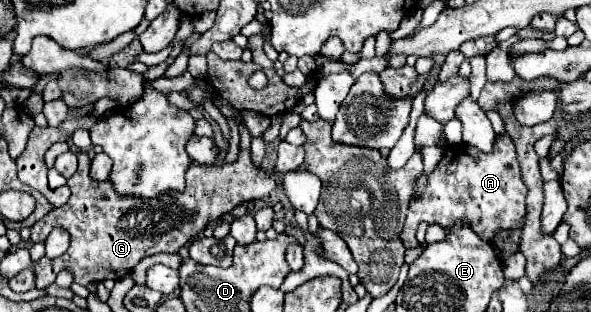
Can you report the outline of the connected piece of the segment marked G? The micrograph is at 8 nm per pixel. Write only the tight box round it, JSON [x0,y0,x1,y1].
[31,127,303,287]

